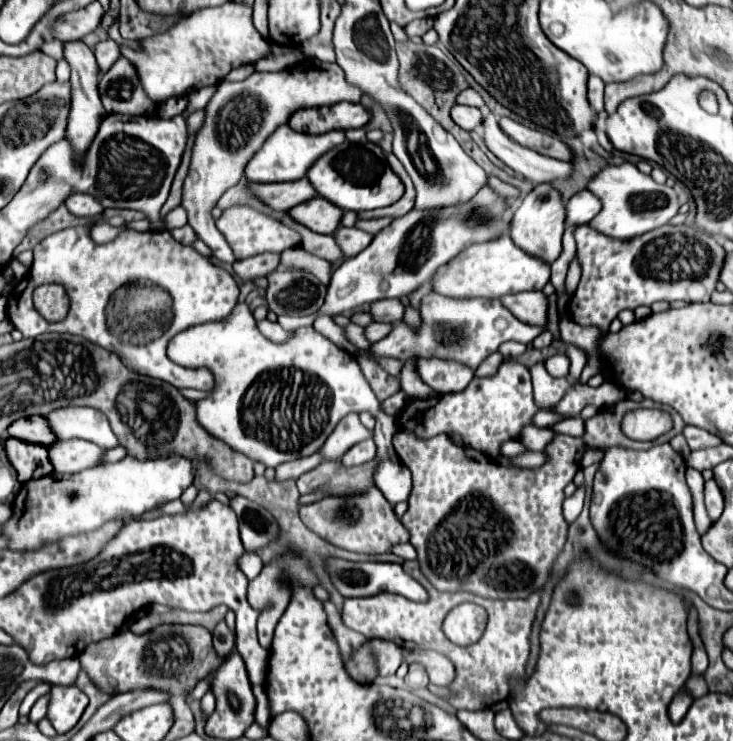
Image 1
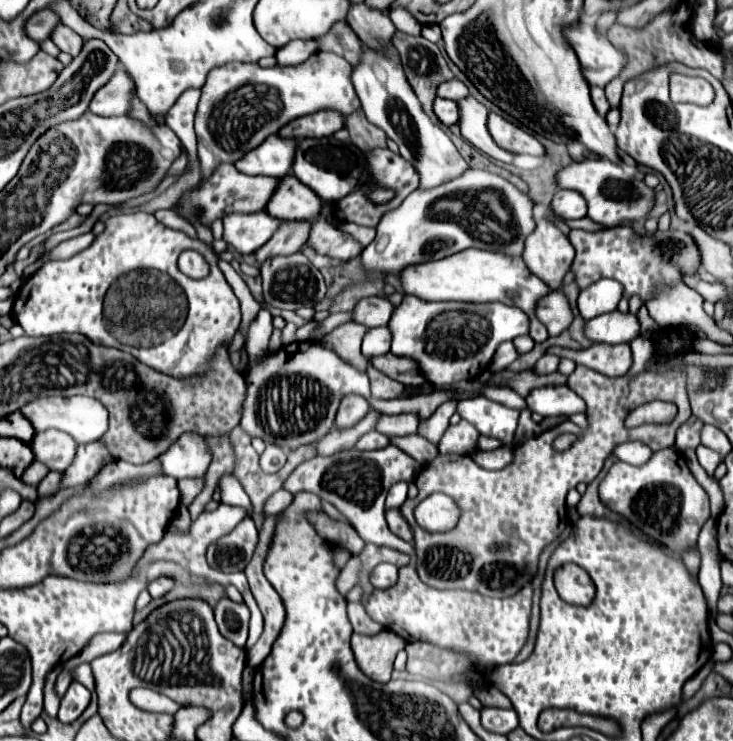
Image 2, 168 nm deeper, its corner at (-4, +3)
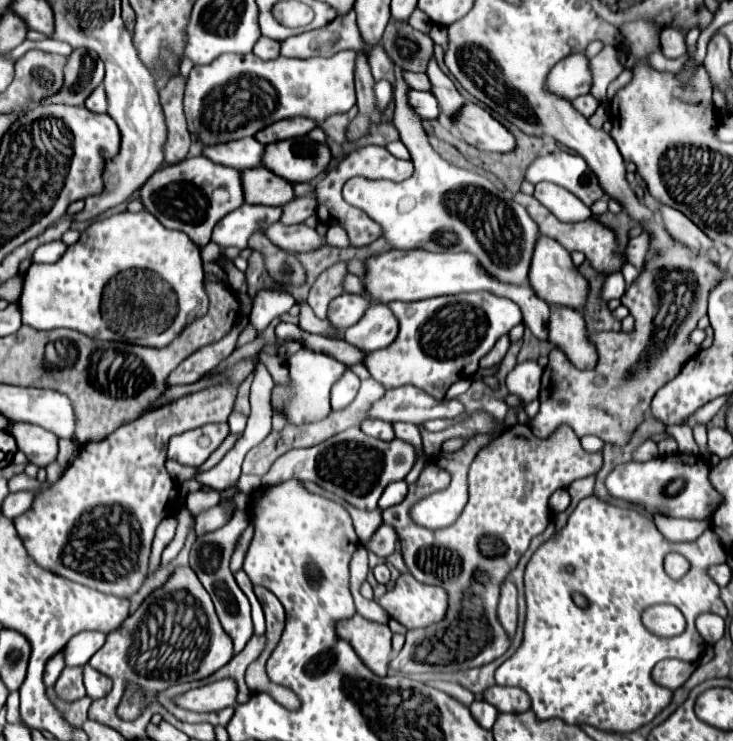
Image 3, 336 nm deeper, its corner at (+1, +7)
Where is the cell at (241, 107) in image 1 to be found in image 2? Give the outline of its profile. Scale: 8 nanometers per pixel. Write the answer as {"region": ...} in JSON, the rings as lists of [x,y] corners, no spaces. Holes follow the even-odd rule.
{"region":[[[315,53],[305,63],[293,67],[275,65],[263,69],[257,63],[227,63],[225,67],[213,69],[207,77],[207,83],[201,89],[203,95],[195,113],[201,181],[207,181],[219,163],[235,163],[237,159],[245,157],[251,149],[259,147],[269,135],[277,133],[285,123],[301,115],[309,115],[327,107],[341,111],[343,115],[351,115],[359,107],[359,99],[349,77],[351,65],[335,53]]]}

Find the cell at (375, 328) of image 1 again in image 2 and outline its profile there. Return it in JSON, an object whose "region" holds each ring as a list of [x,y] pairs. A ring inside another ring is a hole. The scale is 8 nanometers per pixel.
{"region":[[[345,323],[337,329],[333,329],[331,333],[327,333],[323,337],[323,345],[333,349],[337,355],[341,355],[345,361],[349,361],[351,365],[361,367],[361,371],[365,371],[368,365],[368,360],[361,355],[361,341],[365,337],[369,329],[361,323]]]}

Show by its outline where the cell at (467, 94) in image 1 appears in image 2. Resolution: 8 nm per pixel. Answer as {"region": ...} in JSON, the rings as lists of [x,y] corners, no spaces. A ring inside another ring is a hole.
{"region":[[[451,79],[447,83],[441,83],[439,89],[437,89],[437,95],[443,97],[443,99],[451,99],[451,101],[457,101],[457,99],[465,99],[465,95],[469,95],[469,89],[465,87],[463,81],[459,79]]]}

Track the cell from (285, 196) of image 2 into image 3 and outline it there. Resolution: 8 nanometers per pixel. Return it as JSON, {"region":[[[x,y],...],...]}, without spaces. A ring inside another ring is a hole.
{"region":[[[254,167],[252,171],[240,171],[244,179],[244,201],[260,205],[286,205],[292,197],[292,183],[274,175],[266,167]]]}

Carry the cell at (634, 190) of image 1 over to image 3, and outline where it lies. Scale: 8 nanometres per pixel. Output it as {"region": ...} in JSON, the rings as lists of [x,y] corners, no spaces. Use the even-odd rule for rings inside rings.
{"region":[[[554,151],[538,157],[530,163],[526,179],[534,185],[540,181],[560,185],[574,193],[586,205],[592,205],[596,199],[606,197],[596,181],[596,175],[588,169],[584,159],[568,151]]]}

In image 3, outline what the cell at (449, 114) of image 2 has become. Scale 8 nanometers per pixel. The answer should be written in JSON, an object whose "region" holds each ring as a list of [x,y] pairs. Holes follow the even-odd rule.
{"region":[[[408,91],[408,101],[412,103],[412,109],[416,111],[416,115],[420,115],[422,119],[438,119],[438,101],[432,93],[428,91]]]}

